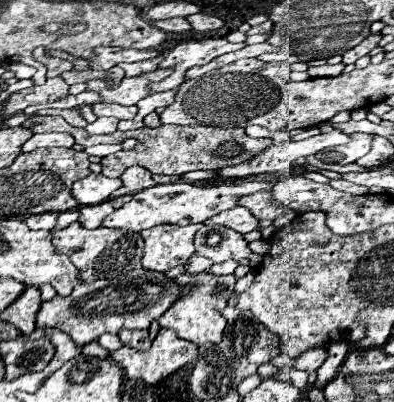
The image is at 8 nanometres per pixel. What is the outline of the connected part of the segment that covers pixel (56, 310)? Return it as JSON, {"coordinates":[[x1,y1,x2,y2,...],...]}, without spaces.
{"coordinates":[[135,268,123,278,103,278,95,282,79,282,69,296,57,296,41,304,37,326,53,326,67,330,77,346,97,340,101,334,117,334,123,328,149,328,177,298,181,288,163,272]]}

